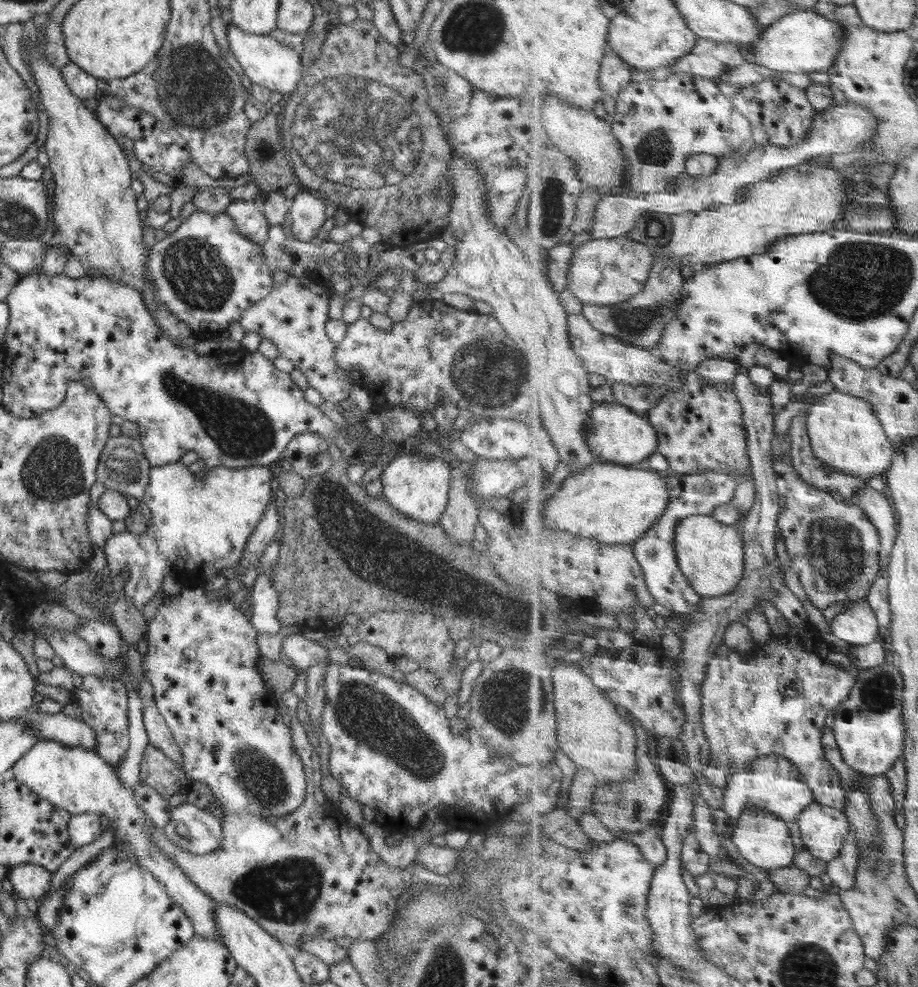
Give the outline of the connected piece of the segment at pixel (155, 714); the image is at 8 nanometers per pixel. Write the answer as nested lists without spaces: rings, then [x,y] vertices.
[[[156,705],[143,708],[143,721],[148,733],[149,744],[162,749],[168,758],[176,761],[182,766],[182,752],[180,746],[176,744],[168,725],[164,722],[164,717],[158,711]]]

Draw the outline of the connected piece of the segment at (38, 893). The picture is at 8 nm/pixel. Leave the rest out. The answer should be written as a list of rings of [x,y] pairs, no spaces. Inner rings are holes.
[[[24,863],[7,870],[6,877],[22,898],[41,897],[50,888],[52,873],[39,864]]]

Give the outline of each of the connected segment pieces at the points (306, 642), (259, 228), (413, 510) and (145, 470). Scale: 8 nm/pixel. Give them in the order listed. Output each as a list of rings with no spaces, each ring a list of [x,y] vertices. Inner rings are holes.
[[[303,631],[284,637],[282,648],[285,660],[298,670],[314,666],[328,657],[328,649],[303,636]]]
[[[254,200],[232,201],[225,213],[232,217],[238,232],[262,246],[268,240],[268,230],[271,226]]]
[[[422,452],[400,455],[384,468],[380,476],[383,486],[381,496],[407,517],[422,523],[436,523],[448,504],[450,474],[449,462],[435,455]]]
[[[112,436],[99,460],[97,480],[107,489],[133,498],[142,498],[150,482],[150,464],[139,440],[130,436]]]

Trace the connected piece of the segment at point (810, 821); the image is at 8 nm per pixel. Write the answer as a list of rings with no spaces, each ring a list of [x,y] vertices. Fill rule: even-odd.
[[[816,802],[797,822],[806,848],[824,863],[830,864],[842,855],[852,827],[844,810]]]

